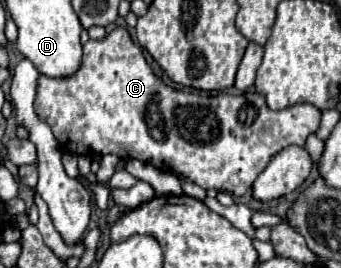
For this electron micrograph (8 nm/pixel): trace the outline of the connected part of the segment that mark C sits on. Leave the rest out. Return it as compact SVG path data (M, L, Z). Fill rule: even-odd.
M120 27L108 33L104 41L90 39L84 45L82 67L76 75L64 79L50 79L42 75L42 119L52 127L54 137L64 151L90 157L114 153L124 161L140 159L162 171L182 173L188 181L200 185L202 189L226 191L234 197L242 197L252 187L254 179L266 169L270 157L290 145L304 147L306 139L318 131L320 117L322 113L310 103L292 105L282 111L268 109L264 97L256 91L204 97L198 93L170 89L152 73L152 67L146 63L140 47L134 45L128 31Z

